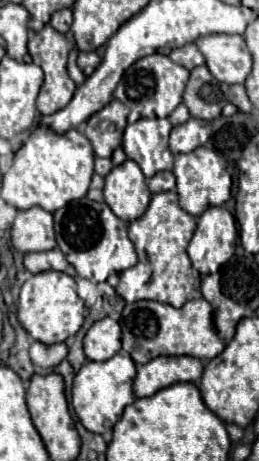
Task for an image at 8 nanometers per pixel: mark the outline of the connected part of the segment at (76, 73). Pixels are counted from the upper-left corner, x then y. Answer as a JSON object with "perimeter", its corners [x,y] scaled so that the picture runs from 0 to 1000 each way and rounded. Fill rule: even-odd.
{"perimeter":[[[278,104],[278,108],[270,108],[270,117],[263,117],[263,161],[270,161],[270,169],[278,169],[286,178],[317,182],[332,165],[324,165],[324,161],[317,161],[317,152],[293,143],[293,121],[301,121],[301,108],[293,108],[293,104]]]}

